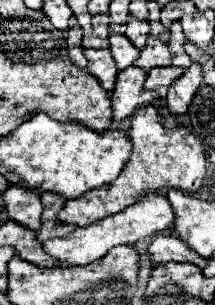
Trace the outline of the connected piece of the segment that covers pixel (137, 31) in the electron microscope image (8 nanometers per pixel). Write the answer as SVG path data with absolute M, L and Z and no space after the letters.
M135 16L129 18L129 24L127 24L127 32L125 36L141 50L145 46L145 40L149 36L149 22L147 20L139 20Z

